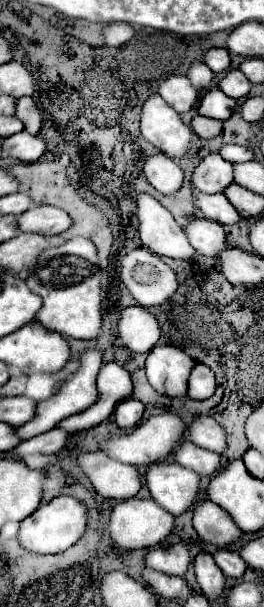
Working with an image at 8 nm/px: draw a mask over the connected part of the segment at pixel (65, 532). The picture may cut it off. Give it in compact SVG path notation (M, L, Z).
M58 496L46 504L42 504L34 514L20 522L20 544L38 554L58 554L74 546L88 526L88 510L86 506L72 496Z

